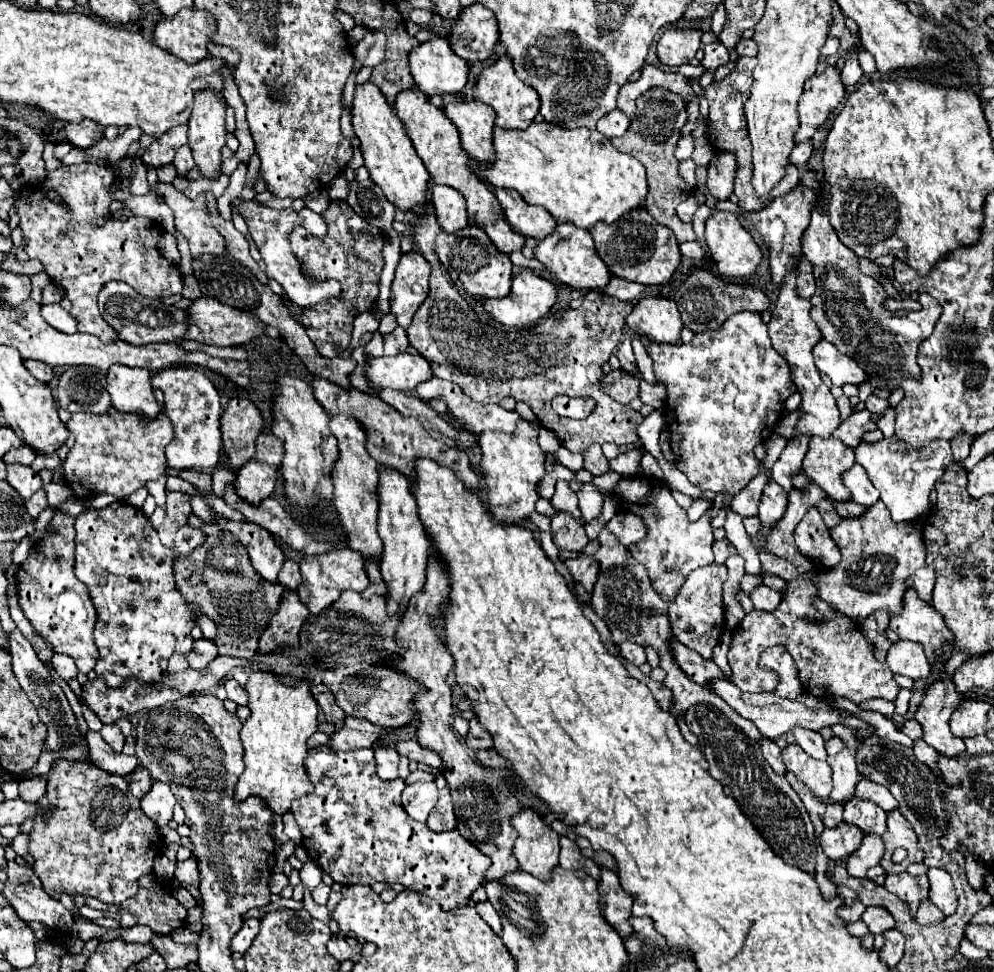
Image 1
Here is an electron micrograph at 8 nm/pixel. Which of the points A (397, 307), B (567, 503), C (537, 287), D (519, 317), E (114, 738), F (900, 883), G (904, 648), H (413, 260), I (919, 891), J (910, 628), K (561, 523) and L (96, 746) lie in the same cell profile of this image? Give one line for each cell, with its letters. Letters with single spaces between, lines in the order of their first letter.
A H
B
C D
E
F I
G
J
K
L

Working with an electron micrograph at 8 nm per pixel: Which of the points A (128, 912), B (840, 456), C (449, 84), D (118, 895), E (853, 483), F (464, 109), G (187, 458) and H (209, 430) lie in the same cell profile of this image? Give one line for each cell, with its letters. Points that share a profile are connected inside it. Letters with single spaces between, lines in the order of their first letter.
A
B
C
D
E
F
G H

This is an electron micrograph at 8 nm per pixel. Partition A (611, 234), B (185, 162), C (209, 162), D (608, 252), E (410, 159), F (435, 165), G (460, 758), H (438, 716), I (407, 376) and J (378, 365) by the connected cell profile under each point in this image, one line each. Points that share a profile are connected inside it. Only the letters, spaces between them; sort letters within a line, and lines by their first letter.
A D
B
C
E
F
G H
I J

